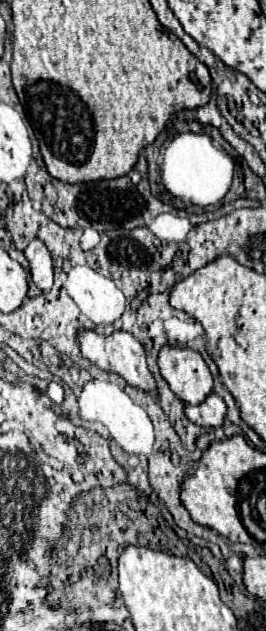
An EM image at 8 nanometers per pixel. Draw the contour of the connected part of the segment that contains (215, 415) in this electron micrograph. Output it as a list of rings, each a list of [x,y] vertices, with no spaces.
[[[211,394],[203,404],[185,406],[185,414],[197,426],[217,428],[217,426],[223,426],[223,420],[227,414],[227,404],[217,394]]]

